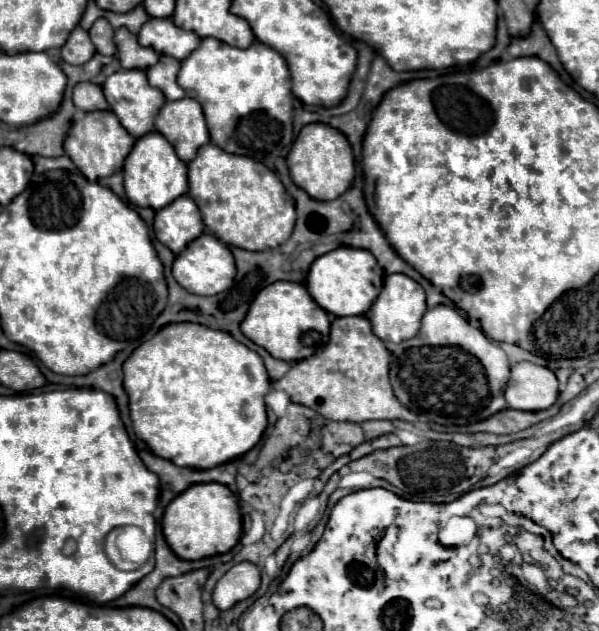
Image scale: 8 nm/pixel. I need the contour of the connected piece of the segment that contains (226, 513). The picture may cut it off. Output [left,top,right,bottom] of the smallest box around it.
[163,483,241,559]

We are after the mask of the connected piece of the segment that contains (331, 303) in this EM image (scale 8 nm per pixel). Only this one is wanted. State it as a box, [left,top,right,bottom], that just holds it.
[307,247,384,317]

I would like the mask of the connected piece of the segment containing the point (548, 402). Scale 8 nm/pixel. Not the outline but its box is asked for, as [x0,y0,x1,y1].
[505,361,559,411]

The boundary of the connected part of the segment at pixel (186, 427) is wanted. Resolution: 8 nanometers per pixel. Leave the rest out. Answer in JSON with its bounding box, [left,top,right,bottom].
[123,323,271,469]

